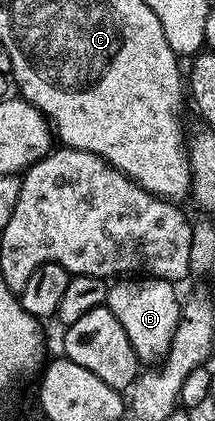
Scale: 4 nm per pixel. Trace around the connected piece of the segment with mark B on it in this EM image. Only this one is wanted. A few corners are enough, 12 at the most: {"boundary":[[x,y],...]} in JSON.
{"boundary":[[148,276],[109,286],[108,308],[140,363],[170,348],[183,305]]}

